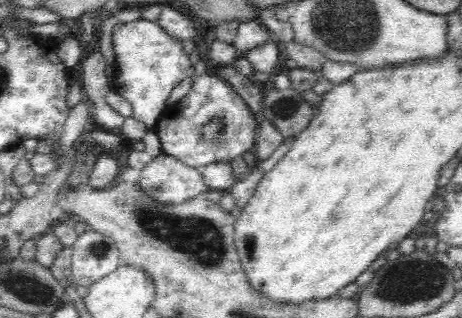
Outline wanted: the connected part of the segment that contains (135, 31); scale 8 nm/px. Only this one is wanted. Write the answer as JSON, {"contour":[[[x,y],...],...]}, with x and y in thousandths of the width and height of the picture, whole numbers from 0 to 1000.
{"contour":[[[299,57],[286,69],[253,69],[242,85],[247,154],[242,280],[286,333],[286,368],[331,409],[344,368],[366,336],[372,280],[403,242],[420,236],[420,211],[392,129],[359,104],[335,63]]]}

